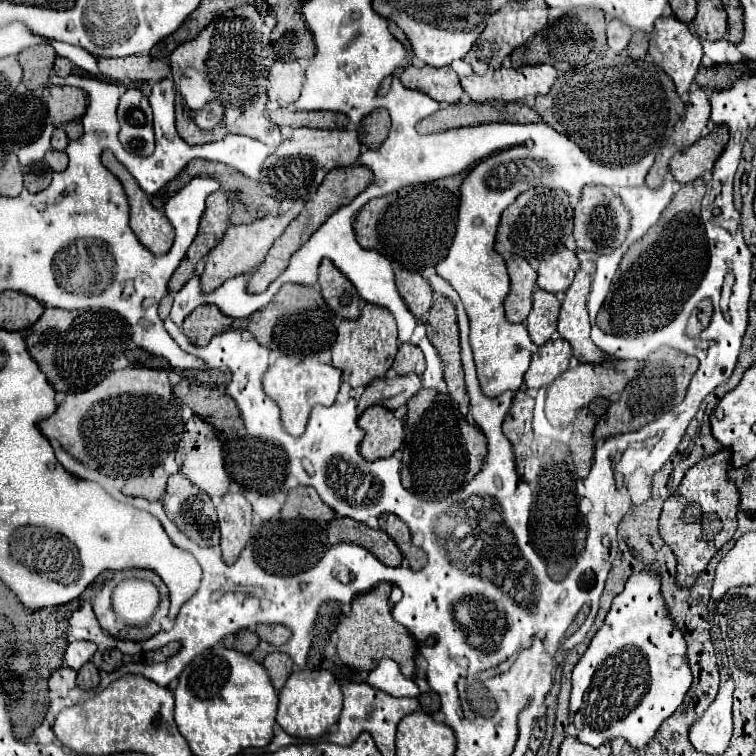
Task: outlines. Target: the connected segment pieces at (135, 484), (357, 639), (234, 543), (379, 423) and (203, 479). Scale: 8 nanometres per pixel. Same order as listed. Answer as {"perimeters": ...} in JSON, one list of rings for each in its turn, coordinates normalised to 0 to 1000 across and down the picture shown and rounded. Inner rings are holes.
{"perimeters":[[[[208,618],[200,628],[184,628],[184,631],[173,631],[168,634],[163,652],[165,655],[176,655],[176,657],[189,657],[197,663],[210,663],[218,652],[218,642],[221,642],[221,626],[216,618]]],[[[501,771],[499,779],[485,782],[467,792],[464,811],[451,821],[451,827],[446,832],[446,837],[448,837],[446,866],[456,880],[462,880],[467,885],[480,885],[480,888],[496,885],[501,872],[515,869],[528,880],[528,885],[536,896],[546,896],[546,890],[549,890],[546,869],[552,861],[552,851],[541,840],[541,835],[536,835],[520,819],[517,803],[515,803],[515,784],[517,784],[517,774]]],[[[300,652],[287,671],[287,684],[295,742],[306,747],[332,713],[332,665],[321,657],[321,652]]],[[[488,538],[475,552],[475,565],[483,570],[475,599],[483,610],[499,610],[520,602],[533,586],[533,557],[509,538]]],[[[253,552],[245,560],[245,570],[242,570],[242,581],[234,591],[231,599],[231,610],[237,615],[237,623],[263,647],[269,647],[271,652],[276,652],[276,657],[287,665],[287,660],[292,660],[300,647],[303,647],[303,631],[295,620],[295,599],[292,599],[292,586],[282,573],[282,562],[276,562],[274,557],[266,557],[266,552]]]]}

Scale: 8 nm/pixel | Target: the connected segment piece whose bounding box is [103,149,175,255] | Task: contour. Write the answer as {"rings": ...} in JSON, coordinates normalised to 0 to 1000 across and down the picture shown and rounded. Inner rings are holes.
{"rings":[[[144,197],[136,200],[136,218],[149,231],[155,231],[165,247],[173,271],[173,303],[187,319],[187,324],[194,327],[202,337],[218,337],[226,329],[231,313],[229,298],[224,295],[218,282],[200,271],[194,258],[181,245],[179,234],[152,210],[152,205]]]}

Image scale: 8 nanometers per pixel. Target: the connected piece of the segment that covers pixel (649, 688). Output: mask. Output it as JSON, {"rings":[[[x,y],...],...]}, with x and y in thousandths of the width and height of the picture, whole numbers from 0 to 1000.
{"rings":[[[856,755],[837,758],[829,766],[827,779],[811,792],[798,829],[787,837],[774,866],[758,885],[753,940],[766,964],[763,975],[782,988],[792,988],[813,975],[824,975],[835,988],[853,988],[866,975],[872,959],[903,930],[914,901],[917,893],[909,874],[909,851],[903,835],[888,819],[885,803],[874,787],[874,763]]]}

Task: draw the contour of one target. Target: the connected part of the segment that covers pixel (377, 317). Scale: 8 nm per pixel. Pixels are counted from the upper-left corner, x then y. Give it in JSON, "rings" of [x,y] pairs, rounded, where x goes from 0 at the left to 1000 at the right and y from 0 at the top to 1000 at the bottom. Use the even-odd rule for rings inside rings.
{"rings":[[[485,401],[472,425],[454,425],[448,430],[438,464],[440,483],[454,491],[454,504],[459,504],[464,512],[483,512],[496,501],[507,501],[525,467],[525,430],[520,417],[509,406]]]}

